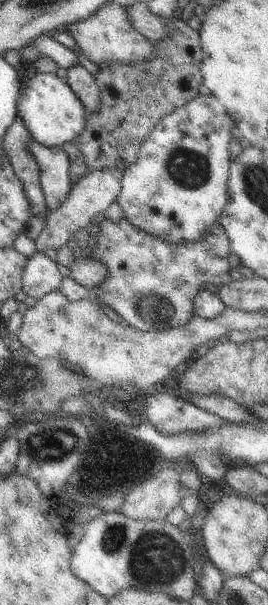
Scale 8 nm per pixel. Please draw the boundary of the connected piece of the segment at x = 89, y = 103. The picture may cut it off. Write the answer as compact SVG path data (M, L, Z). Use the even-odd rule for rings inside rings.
M80 64L66 68L66 84L74 91L74 94L82 101L87 115L96 112L100 108L100 92L94 82L94 78L85 67Z

